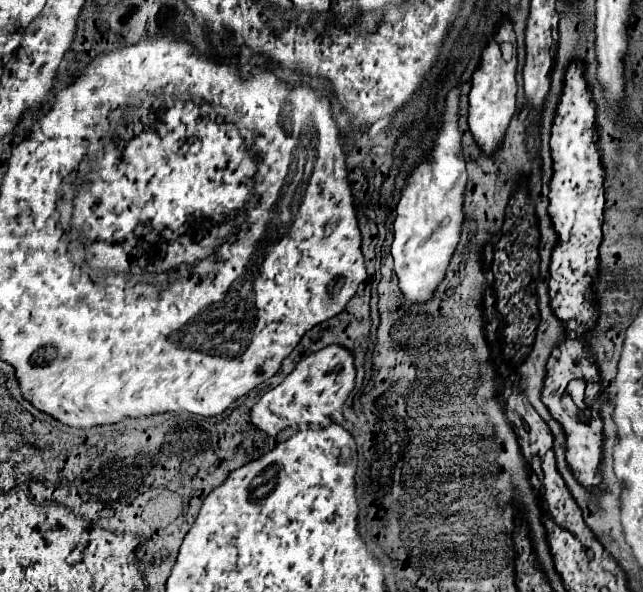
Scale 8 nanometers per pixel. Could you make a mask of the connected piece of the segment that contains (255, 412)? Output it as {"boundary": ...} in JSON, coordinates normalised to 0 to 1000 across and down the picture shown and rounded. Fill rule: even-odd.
{"boundary":[[[512,581],[502,591],[468,605],[434,652],[415,659],[403,672],[390,689],[390,713],[418,736],[431,736],[456,716],[474,716],[484,723],[499,720],[518,703],[518,696],[533,689],[540,669],[552,655],[552,632],[549,595],[527,581]]]}

